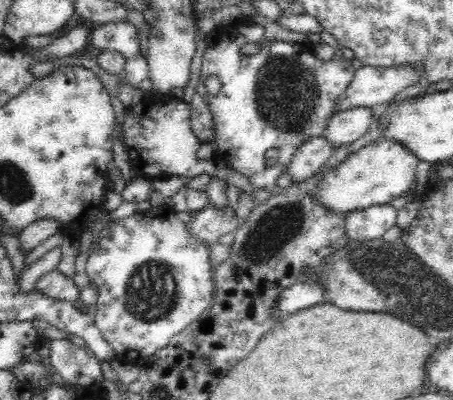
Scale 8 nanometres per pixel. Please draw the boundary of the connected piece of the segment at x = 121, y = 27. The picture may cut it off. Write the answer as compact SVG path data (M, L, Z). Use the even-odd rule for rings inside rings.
M108 22L92 29L89 36L94 50L119 52L126 61L138 56L140 39L136 27L129 22Z

